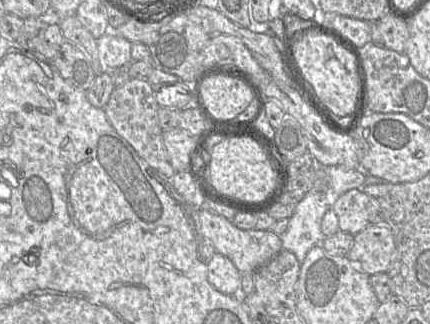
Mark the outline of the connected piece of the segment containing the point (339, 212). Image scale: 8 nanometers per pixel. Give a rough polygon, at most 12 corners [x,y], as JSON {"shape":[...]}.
{"shape":[[353,188],[332,201],[343,232],[370,224],[368,198]]}

